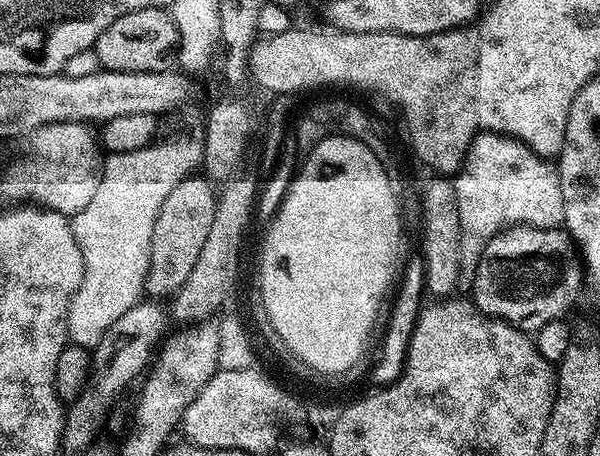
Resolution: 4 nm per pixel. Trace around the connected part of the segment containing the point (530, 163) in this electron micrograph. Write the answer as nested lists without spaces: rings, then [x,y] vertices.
[[[480,132],[467,147],[467,156],[463,166],[453,180],[457,210],[461,218],[463,231],[463,263],[459,266],[458,291],[470,293],[475,283],[475,265],[479,262],[479,254],[488,240],[508,226],[530,226],[533,228],[558,228],[563,224],[565,202],[561,194],[561,182],[556,165],[550,159],[538,156],[533,149],[516,140],[514,136],[504,136],[502,132]]]

